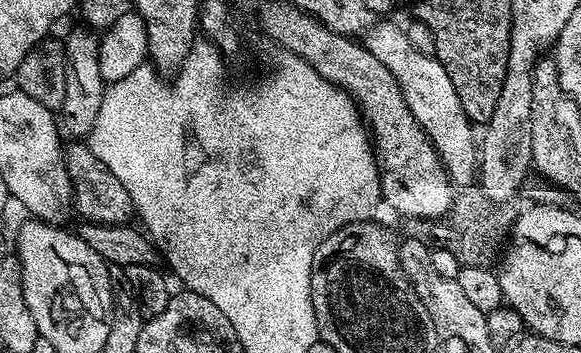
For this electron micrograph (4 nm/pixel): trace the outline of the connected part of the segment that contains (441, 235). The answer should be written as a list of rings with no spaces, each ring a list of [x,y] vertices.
[[[464,191],[455,198],[452,208],[447,217],[442,217],[419,226],[419,240],[431,243],[433,246],[450,251],[454,255],[461,267],[466,265],[491,266],[497,260],[498,254],[505,248],[512,232],[512,224],[516,222],[517,206],[512,203],[497,203],[488,198],[487,195],[479,191]]]

